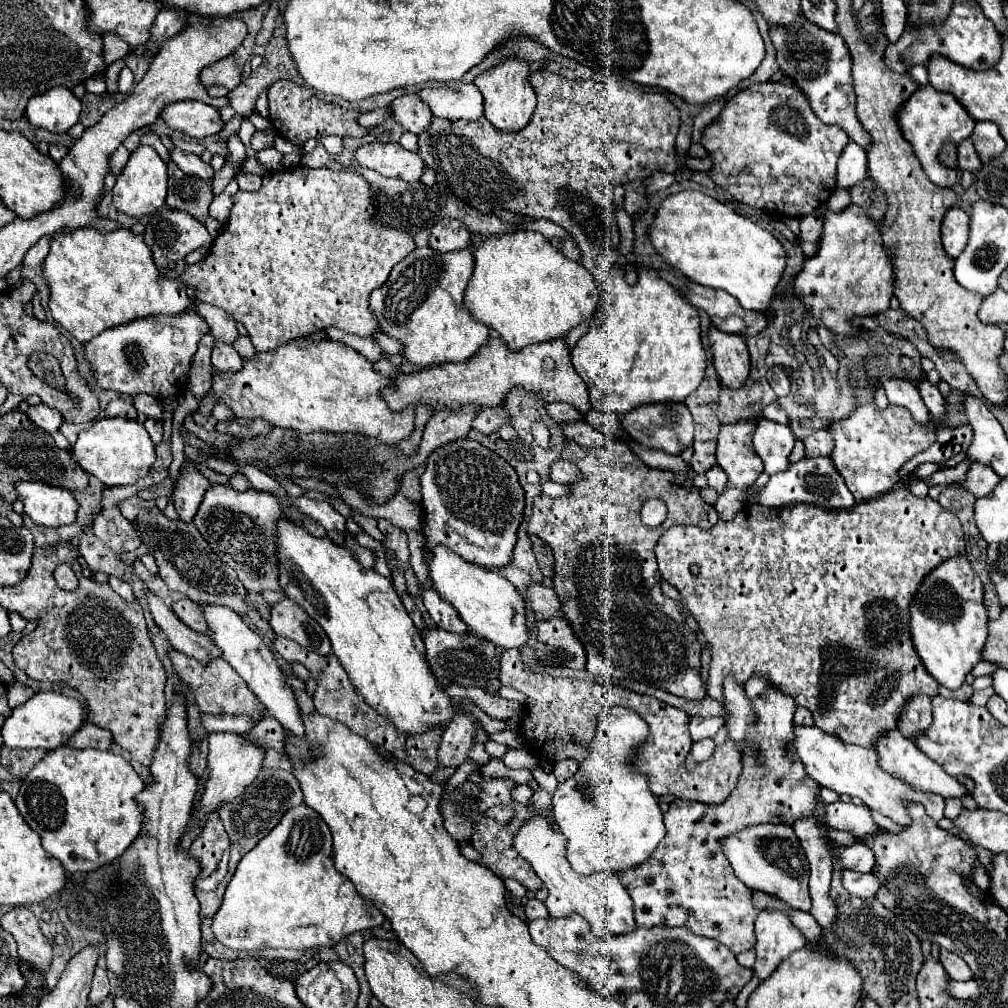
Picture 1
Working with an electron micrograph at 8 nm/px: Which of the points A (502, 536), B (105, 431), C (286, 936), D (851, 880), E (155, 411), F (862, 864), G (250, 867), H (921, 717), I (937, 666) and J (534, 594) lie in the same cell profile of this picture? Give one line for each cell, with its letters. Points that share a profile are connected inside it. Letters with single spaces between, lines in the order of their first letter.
A
B
C G
D
E
F
H
I
J

